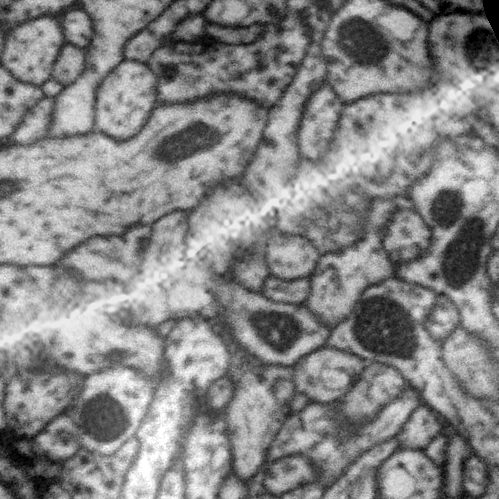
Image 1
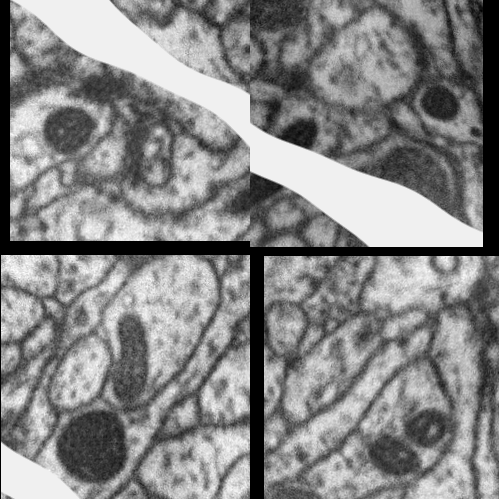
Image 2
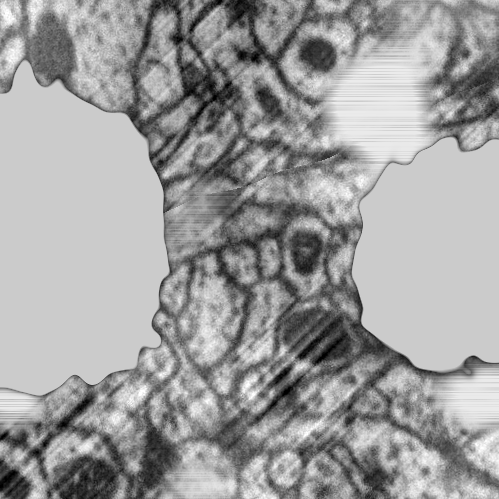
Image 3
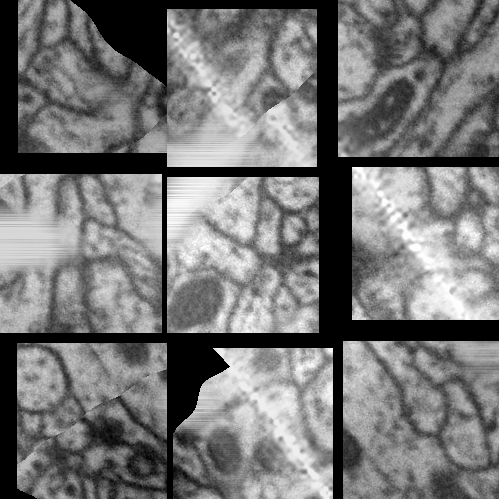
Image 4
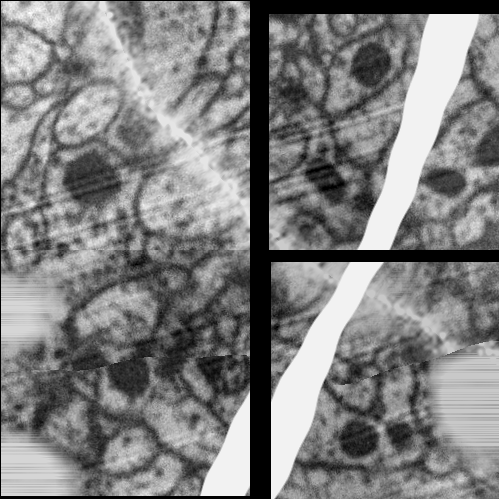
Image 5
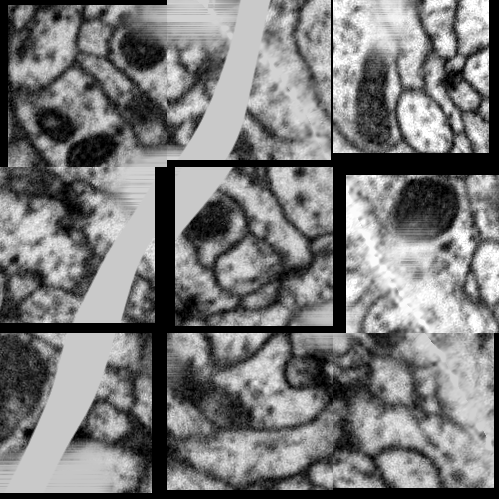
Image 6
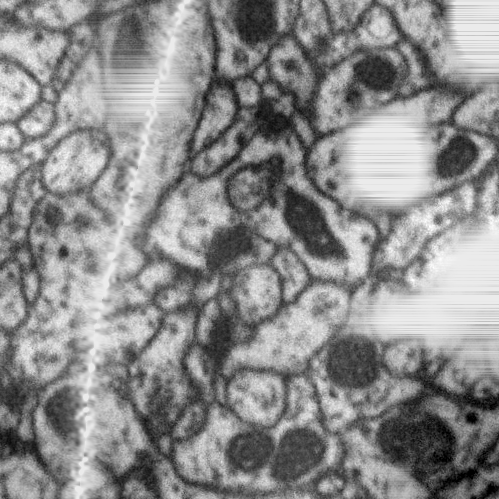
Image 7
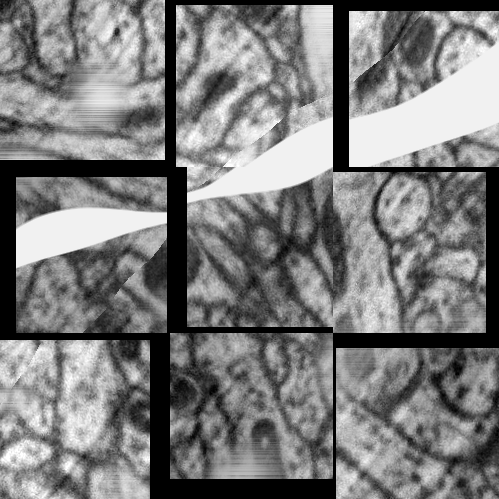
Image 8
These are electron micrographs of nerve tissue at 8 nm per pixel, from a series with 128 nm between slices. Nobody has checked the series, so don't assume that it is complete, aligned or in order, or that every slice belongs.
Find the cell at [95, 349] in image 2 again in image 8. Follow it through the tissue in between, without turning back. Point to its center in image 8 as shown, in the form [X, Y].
[402, 205]

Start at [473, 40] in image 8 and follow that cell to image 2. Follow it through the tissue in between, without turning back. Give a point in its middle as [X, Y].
[17, 312]

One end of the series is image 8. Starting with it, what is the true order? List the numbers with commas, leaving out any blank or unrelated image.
8, 4, 3, 1, 7, 5, 6, 2

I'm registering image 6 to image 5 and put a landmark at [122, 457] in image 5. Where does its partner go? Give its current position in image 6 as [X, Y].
[399, 467]

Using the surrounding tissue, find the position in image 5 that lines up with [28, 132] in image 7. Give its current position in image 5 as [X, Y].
[44, 91]

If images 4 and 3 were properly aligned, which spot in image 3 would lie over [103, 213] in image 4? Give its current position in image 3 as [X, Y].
[182, 302]

